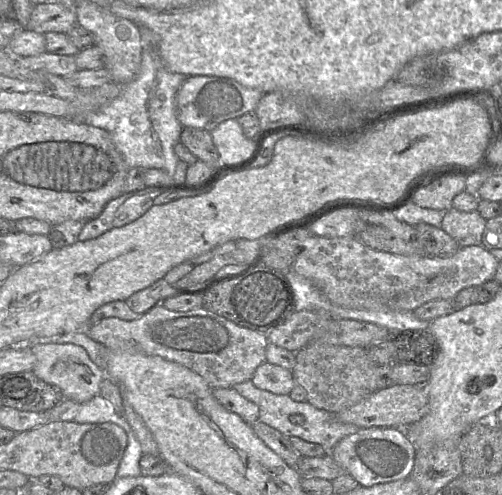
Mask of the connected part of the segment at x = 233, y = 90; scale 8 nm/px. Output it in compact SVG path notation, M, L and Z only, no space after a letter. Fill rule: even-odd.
M217 76L188 77L176 95L176 114L183 128L210 132L224 121L254 112L263 96L263 92L245 87L232 79Z

